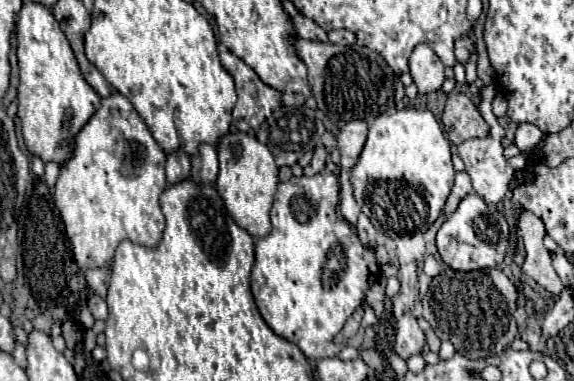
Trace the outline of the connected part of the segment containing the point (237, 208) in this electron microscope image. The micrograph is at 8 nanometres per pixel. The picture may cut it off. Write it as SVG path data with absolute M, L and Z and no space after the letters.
M229 132L217 140L217 156L219 156L219 176L217 190L225 202L227 212L235 222L245 228L253 238L261 238L271 232L269 210L273 204L273 196L277 190L277 166L273 154L259 142L253 134L245 132Z

